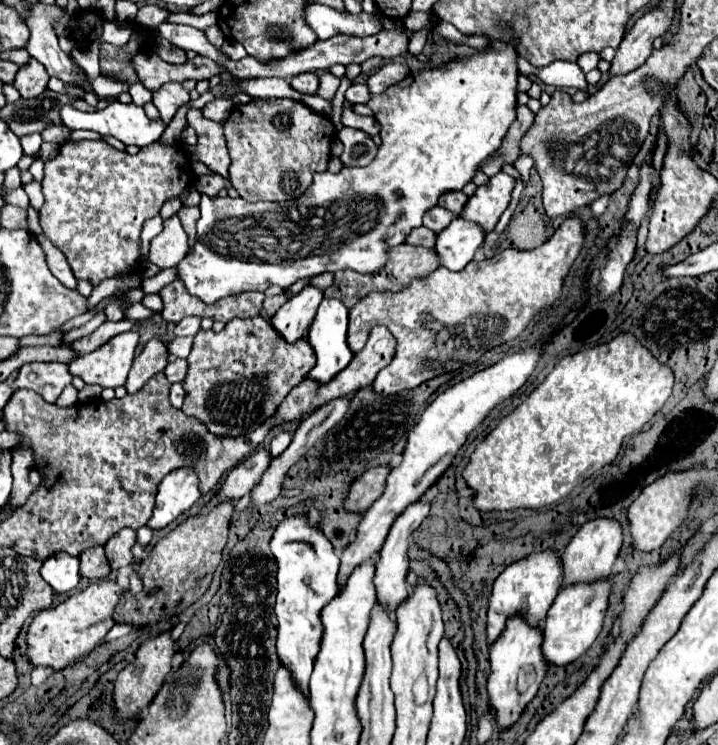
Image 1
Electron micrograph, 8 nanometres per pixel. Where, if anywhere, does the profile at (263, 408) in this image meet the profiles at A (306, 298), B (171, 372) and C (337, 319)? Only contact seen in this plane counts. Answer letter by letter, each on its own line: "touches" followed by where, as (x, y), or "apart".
A: touches (282, 336)
B: touches (187, 370)
C: touches (313, 352)

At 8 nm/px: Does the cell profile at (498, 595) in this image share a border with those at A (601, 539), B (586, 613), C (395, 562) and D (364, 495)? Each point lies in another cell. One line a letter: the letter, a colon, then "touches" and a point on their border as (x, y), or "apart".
A: touches (561, 568)
B: touches (549, 607)
C: apart
D: apart

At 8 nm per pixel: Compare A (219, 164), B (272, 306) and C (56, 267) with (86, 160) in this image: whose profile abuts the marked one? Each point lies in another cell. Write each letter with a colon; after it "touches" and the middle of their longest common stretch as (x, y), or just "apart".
A: touches (186, 154)
B: apart
C: touches (62, 253)

